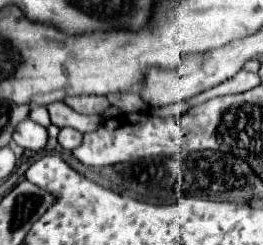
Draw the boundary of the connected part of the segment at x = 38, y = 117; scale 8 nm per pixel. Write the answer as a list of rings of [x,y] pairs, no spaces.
[[[33,107],[31,113],[29,113],[29,117],[31,117],[33,121],[37,121],[39,125],[43,125],[43,127],[49,127],[49,125],[51,125],[51,121],[49,121],[49,113],[47,113],[45,107]]]

